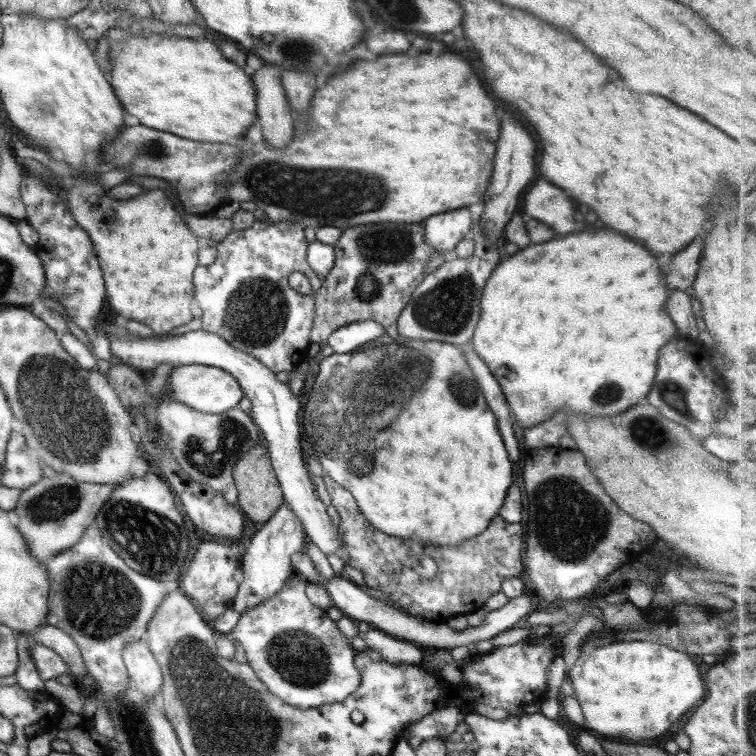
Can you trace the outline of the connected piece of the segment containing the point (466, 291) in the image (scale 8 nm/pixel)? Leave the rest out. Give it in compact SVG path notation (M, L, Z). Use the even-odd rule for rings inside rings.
M476 224L469 233L474 242L471 256L464 259L446 257L439 267L426 274L413 289L408 303L397 317L396 328L402 338L443 341L456 347L472 342L474 328L480 317L482 290L491 271L499 264L499 254L496 246L483 237Z

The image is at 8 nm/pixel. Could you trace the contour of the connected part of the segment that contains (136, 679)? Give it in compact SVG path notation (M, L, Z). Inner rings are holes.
M144 639L126 644L122 659L131 683L146 700L152 700L160 692L162 672Z

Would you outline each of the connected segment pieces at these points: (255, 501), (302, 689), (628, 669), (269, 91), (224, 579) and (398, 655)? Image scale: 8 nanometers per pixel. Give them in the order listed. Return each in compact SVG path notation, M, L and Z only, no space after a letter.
M255 446L243 453L233 466L232 478L237 490L237 502L239 508L252 523L263 524L271 519L275 510L282 504L282 492L279 489L269 456L263 446Z
M291 576L291 594L285 596L293 606L259 606L248 608L240 614L237 624L227 634L231 640L237 640L242 646L246 663L253 669L255 676L277 698L293 708L307 709L321 707L322 704L333 704L345 700L360 683L360 674L353 664L356 651L337 628L336 622L329 619L326 611L313 605L305 597L306 582Z
M615 641L601 646L581 646L579 658L569 670L571 686L575 700L579 703L587 728L593 728L599 734L613 736L615 730L621 738L635 742L635 738L653 738L663 734L679 716L691 712L703 698L702 673L680 652L655 641Z
M263 62L250 78L255 89L255 114L260 133L268 145L278 149L289 142L294 125L293 113L279 80L280 73L277 65Z
M203 542L196 550L177 588L194 602L203 618L209 623L219 618L223 611L232 605L233 597L239 587L239 582L233 580L233 574L239 567L239 563L237 563L237 557L229 549L229 544Z
M371 627L365 632L357 631L356 636L365 641L366 649L379 652L381 659L389 664L403 663L420 666L422 663L420 646L393 638Z

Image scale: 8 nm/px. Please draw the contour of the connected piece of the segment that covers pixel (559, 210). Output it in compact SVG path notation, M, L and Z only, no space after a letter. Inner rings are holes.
M535 180L522 196L520 213L524 217L547 224L561 236L573 232L573 206L571 202L567 206L567 196L559 188L545 180Z

